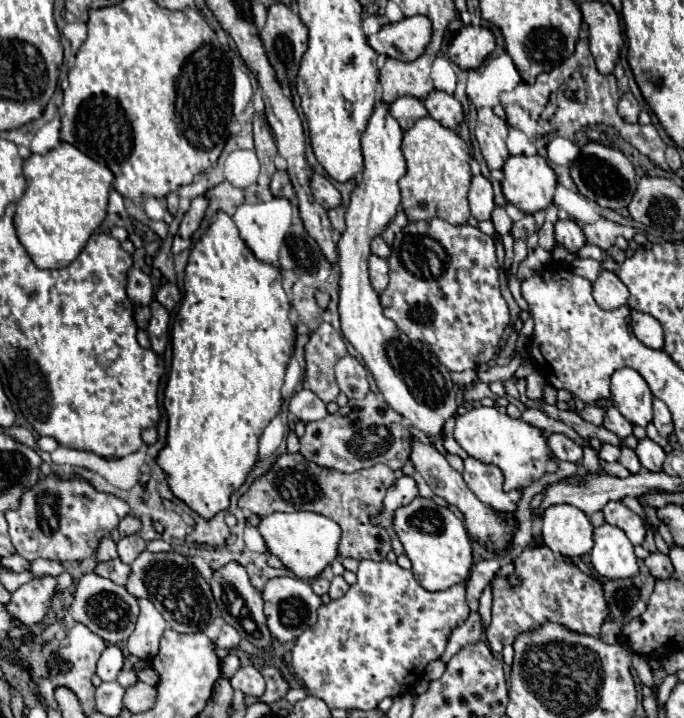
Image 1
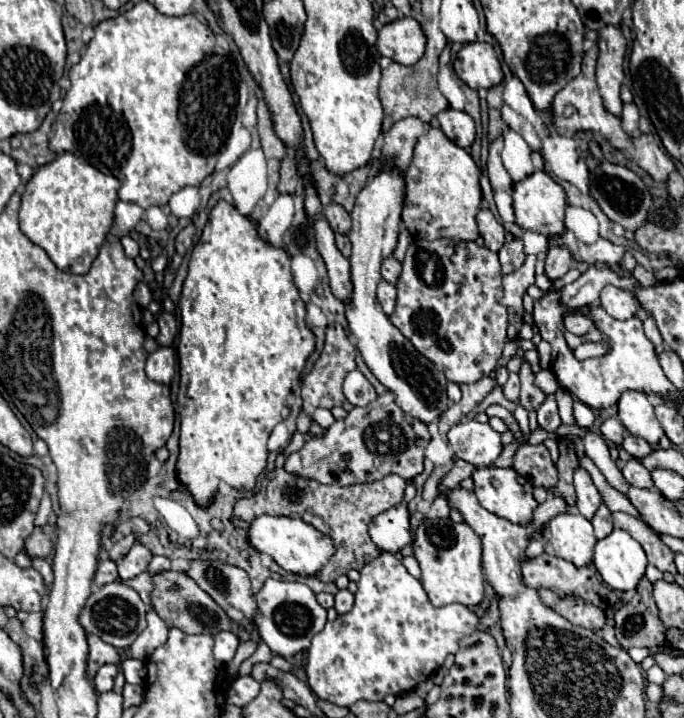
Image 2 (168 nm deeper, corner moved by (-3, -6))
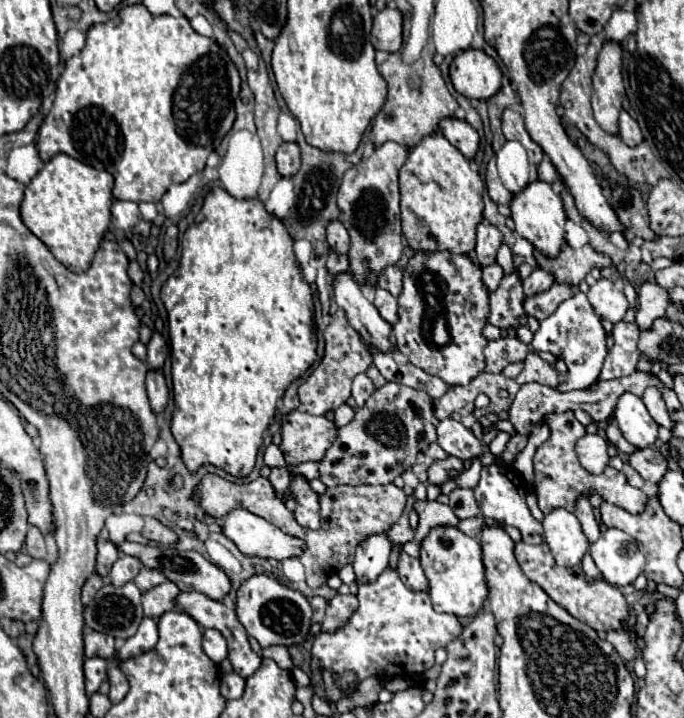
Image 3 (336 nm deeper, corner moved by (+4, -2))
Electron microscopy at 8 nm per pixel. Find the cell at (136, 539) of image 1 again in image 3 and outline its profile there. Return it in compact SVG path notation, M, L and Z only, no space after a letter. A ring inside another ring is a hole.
M120 554L120 558L114 562L112 570L110 570L110 582L114 586L124 586L126 582L134 580L138 570L142 568L142 562L136 556L128 556L128 554Z

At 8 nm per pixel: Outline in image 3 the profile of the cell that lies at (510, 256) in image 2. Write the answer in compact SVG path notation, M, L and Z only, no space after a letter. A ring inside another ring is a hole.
M494 262L494 264L490 264L490 266L486 266L482 270L482 280L484 280L484 284L488 286L490 292L496 290L496 286L500 284L502 276L504 276L504 272L502 272L502 266L498 262Z

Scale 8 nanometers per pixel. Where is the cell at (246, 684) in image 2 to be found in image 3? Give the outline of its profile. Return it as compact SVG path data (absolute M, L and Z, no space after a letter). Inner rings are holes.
M236 672L232 674L224 674L222 676L222 684L220 684L220 692L226 700L232 700L232 698L240 698L244 694L244 688L246 688L246 680L242 676L238 676Z

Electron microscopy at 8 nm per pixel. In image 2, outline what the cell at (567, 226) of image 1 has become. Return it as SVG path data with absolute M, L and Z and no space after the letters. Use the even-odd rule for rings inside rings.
M555 246L555 248L549 248L547 252L547 260L545 260L545 276L549 280L559 280L563 278L569 268L573 266L573 258L571 258L571 252L563 246Z

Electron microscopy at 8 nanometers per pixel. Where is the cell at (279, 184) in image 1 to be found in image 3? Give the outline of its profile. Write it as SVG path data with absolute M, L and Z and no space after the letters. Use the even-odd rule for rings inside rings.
M282 144L276 152L276 166L280 176L294 176L300 168L300 150L296 144Z

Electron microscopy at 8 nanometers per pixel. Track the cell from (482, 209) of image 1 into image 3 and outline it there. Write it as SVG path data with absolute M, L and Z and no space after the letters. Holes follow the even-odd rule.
M482 220L478 224L478 240L476 240L476 256L480 266L490 266L496 260L500 244L502 244L502 232L488 220Z

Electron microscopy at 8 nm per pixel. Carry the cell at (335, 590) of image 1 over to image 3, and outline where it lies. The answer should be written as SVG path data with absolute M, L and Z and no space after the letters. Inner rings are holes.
M336 594L326 608L326 618L322 622L324 630L338 630L344 626L344 622L352 616L352 610L356 610L356 596L354 594Z

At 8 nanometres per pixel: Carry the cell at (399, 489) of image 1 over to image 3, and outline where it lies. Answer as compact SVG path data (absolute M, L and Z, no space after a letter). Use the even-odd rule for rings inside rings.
M386 532L372 534L366 540L362 540L360 546L356 548L356 558L352 564L356 572L356 580L372 582L372 578L378 578L378 574L388 566L392 548L394 544Z

